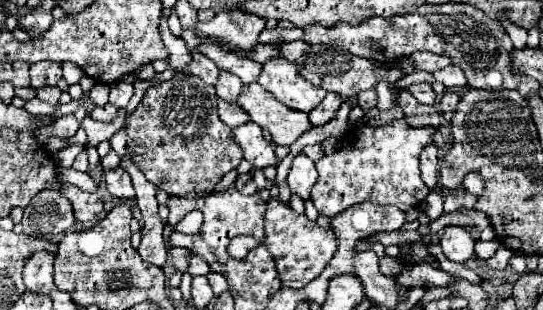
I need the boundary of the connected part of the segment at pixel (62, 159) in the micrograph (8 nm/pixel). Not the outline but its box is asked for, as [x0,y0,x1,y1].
[56,144,84,168]

